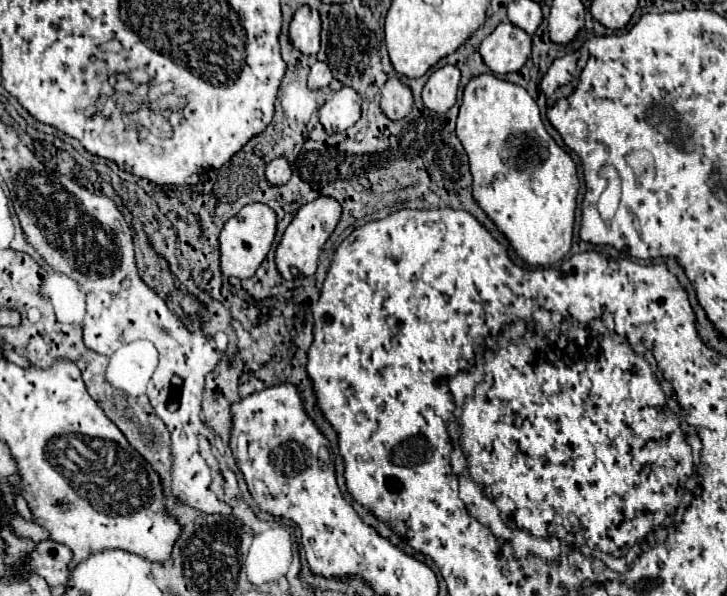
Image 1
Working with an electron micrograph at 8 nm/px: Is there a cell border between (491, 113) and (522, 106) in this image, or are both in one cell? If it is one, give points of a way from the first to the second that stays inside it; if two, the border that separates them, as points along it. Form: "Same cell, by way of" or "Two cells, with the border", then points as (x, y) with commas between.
Same cell, by way of (515, 108)

